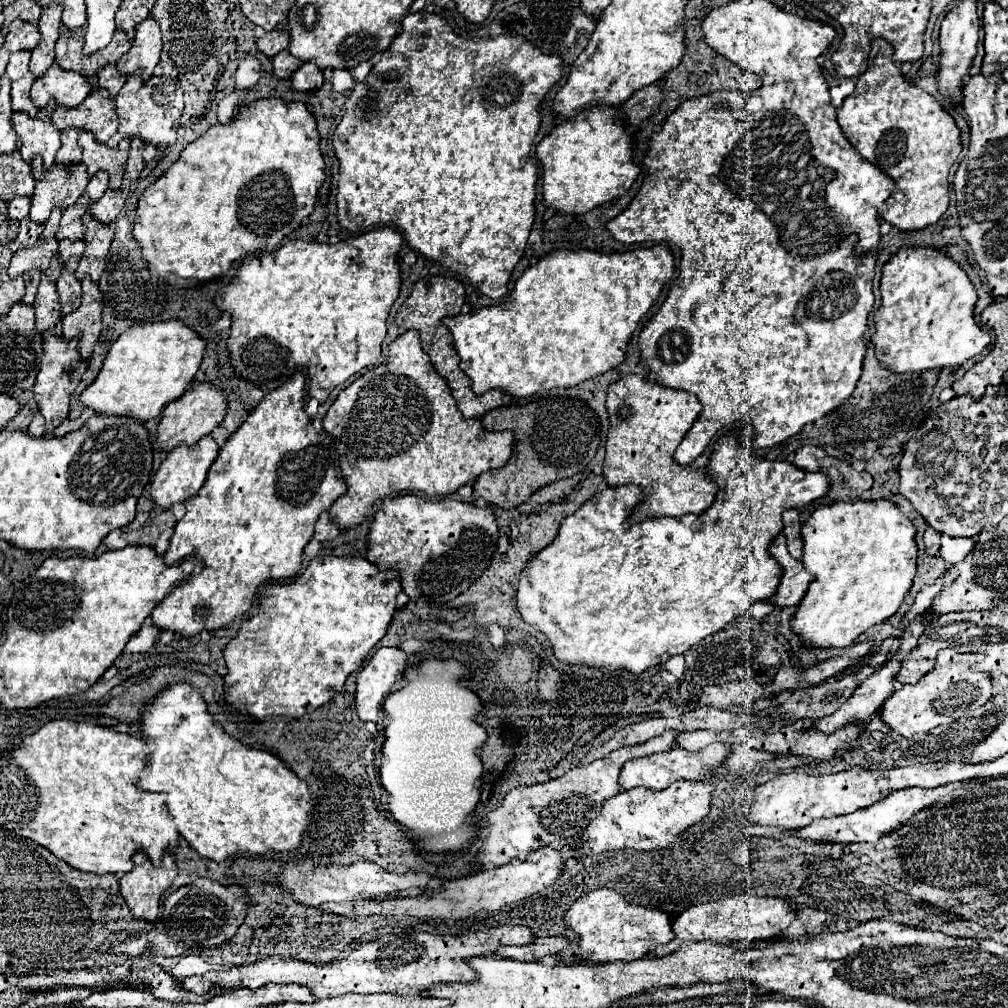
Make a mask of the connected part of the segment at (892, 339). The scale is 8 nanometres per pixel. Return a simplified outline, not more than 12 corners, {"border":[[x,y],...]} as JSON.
{"border":[[945,252],[883,266],[877,360],[893,372],[961,366],[993,340]]}

